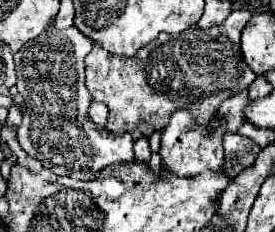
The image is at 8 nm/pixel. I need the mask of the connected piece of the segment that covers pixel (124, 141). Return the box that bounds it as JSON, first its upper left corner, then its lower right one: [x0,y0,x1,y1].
[16,25,134,181]

